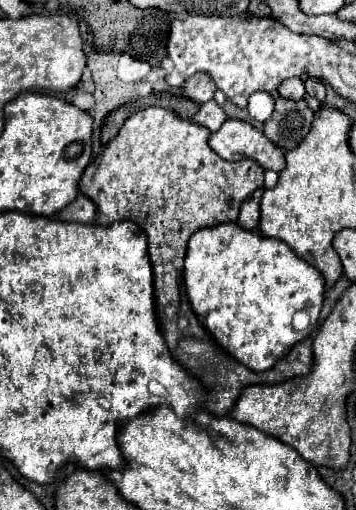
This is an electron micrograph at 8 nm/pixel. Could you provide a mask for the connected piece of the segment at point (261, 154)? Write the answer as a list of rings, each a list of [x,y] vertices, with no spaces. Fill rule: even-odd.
[[[226,120],[222,128],[210,136],[208,144],[224,160],[250,158],[264,170],[274,172],[282,172],[286,166],[284,152],[244,120]]]

